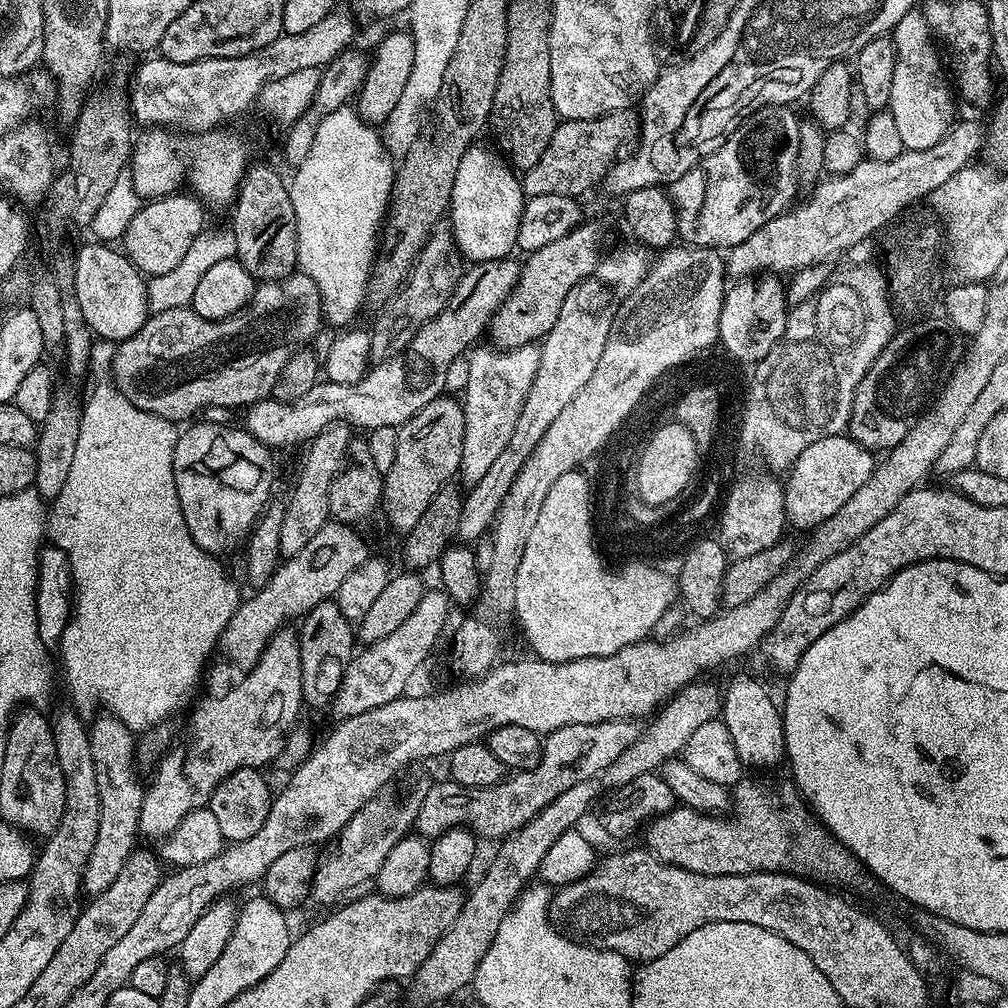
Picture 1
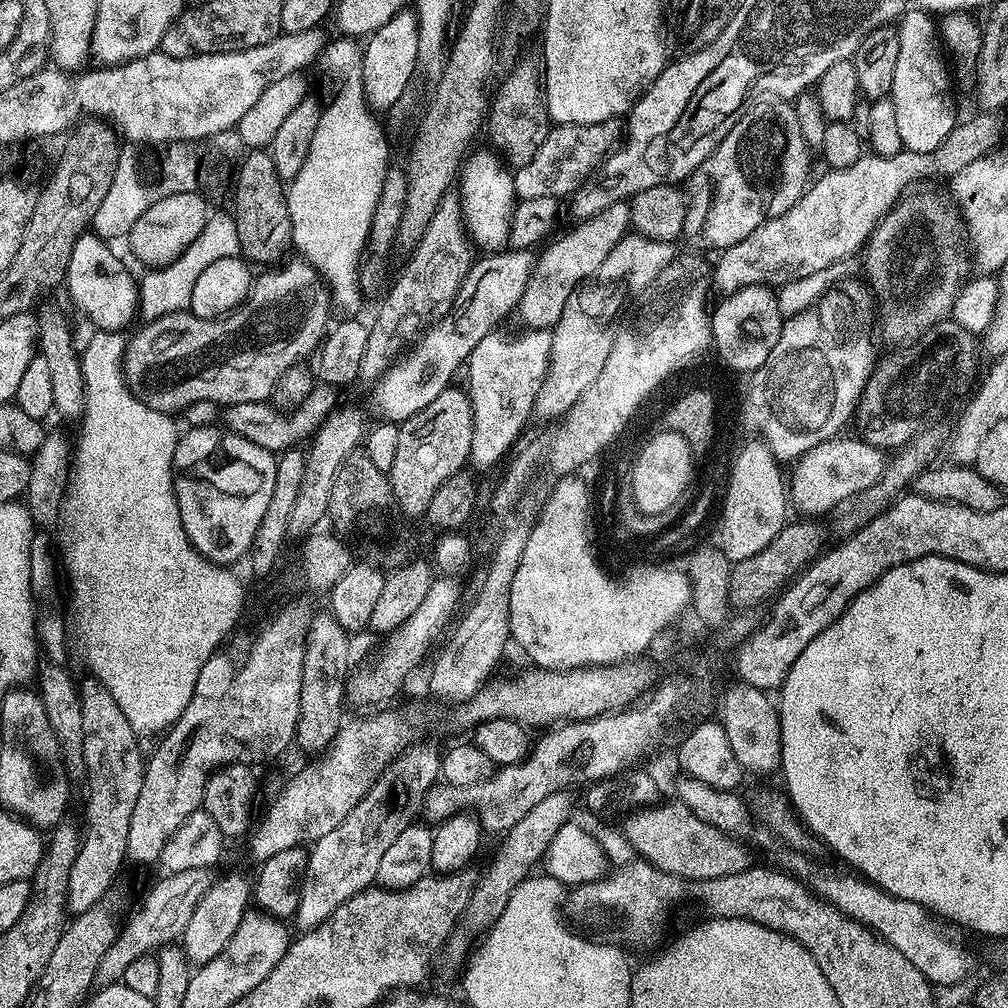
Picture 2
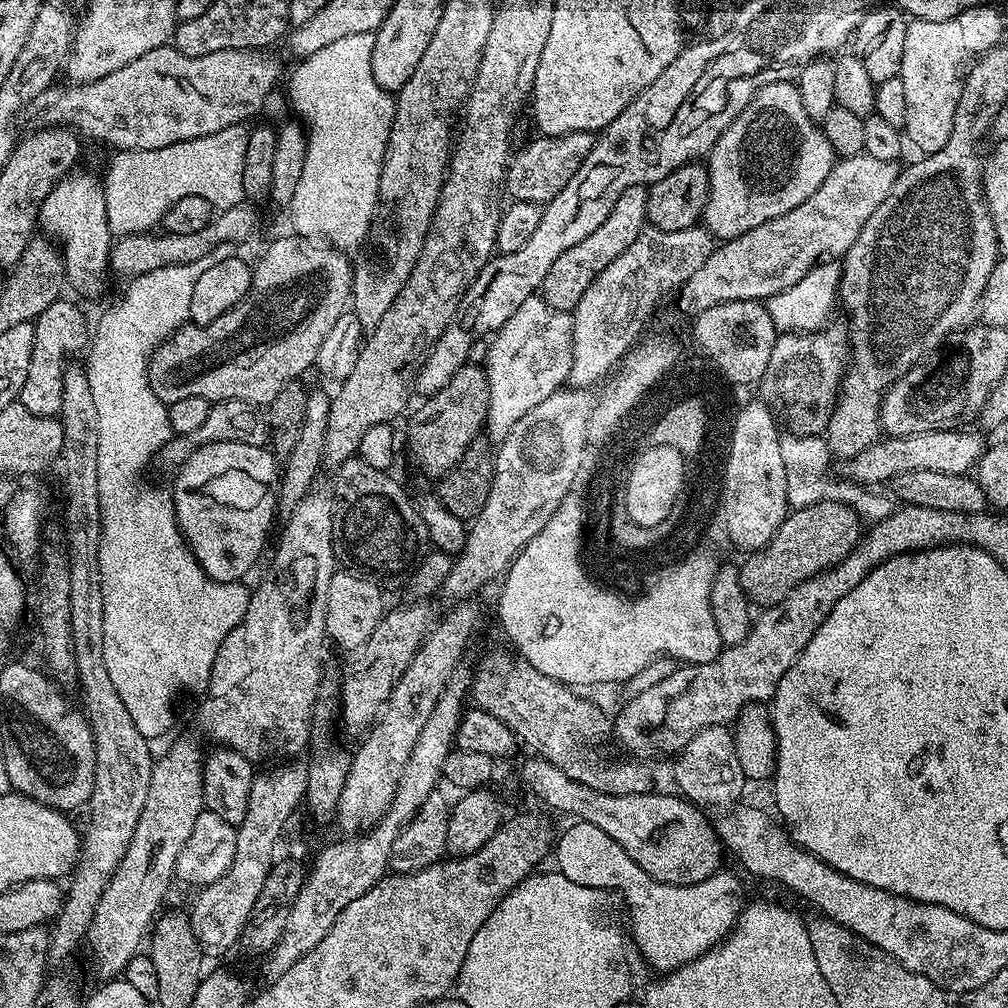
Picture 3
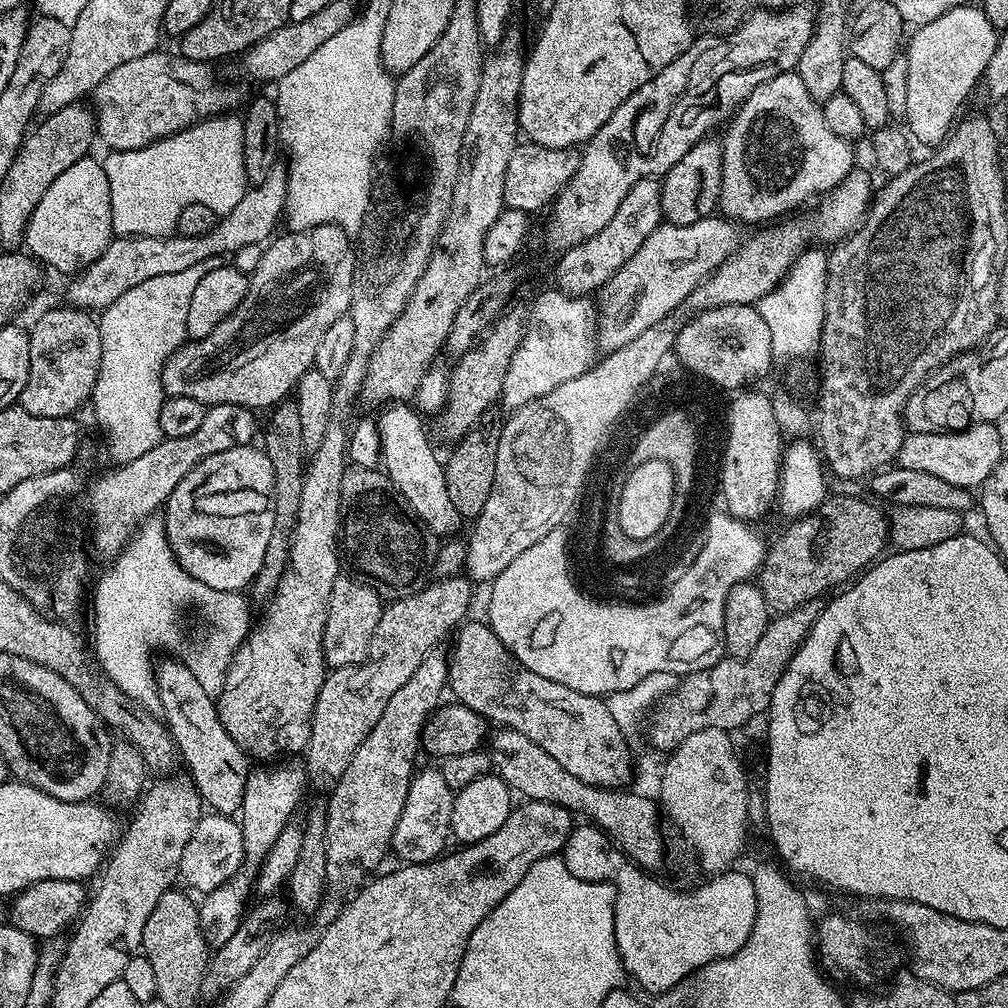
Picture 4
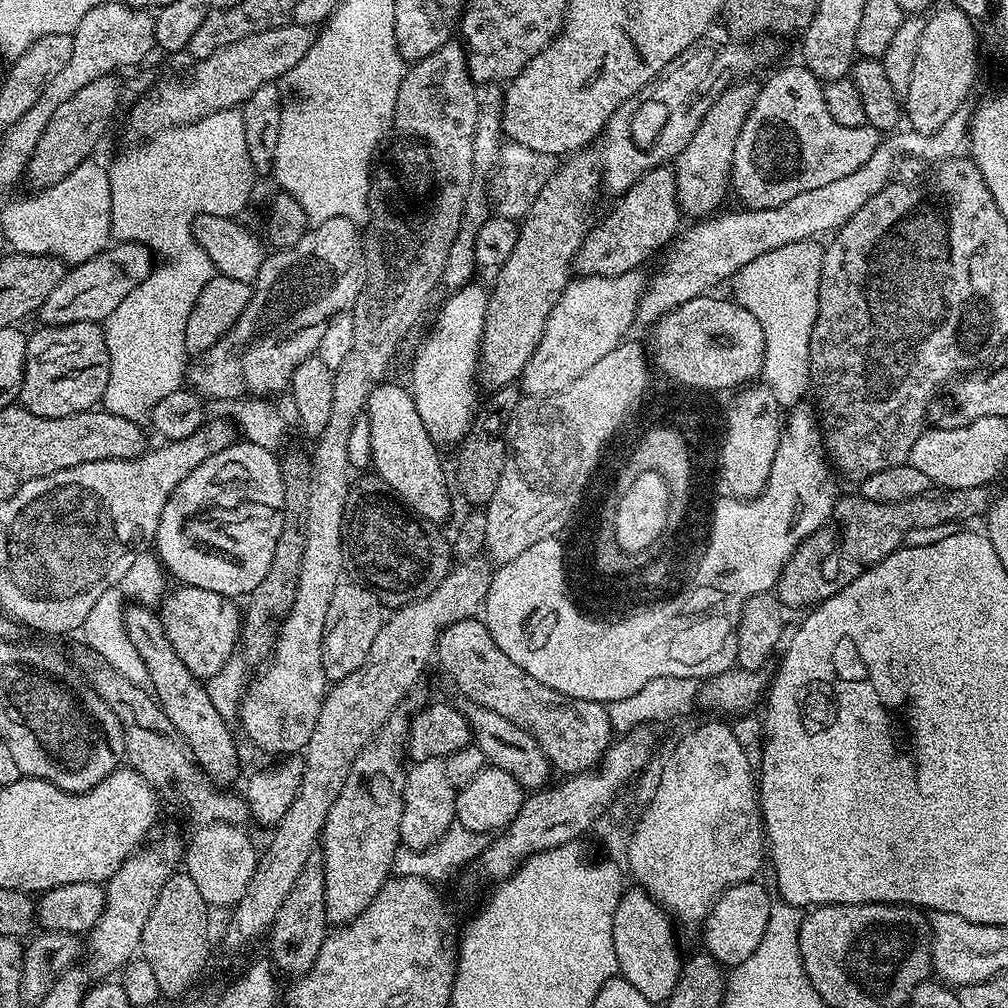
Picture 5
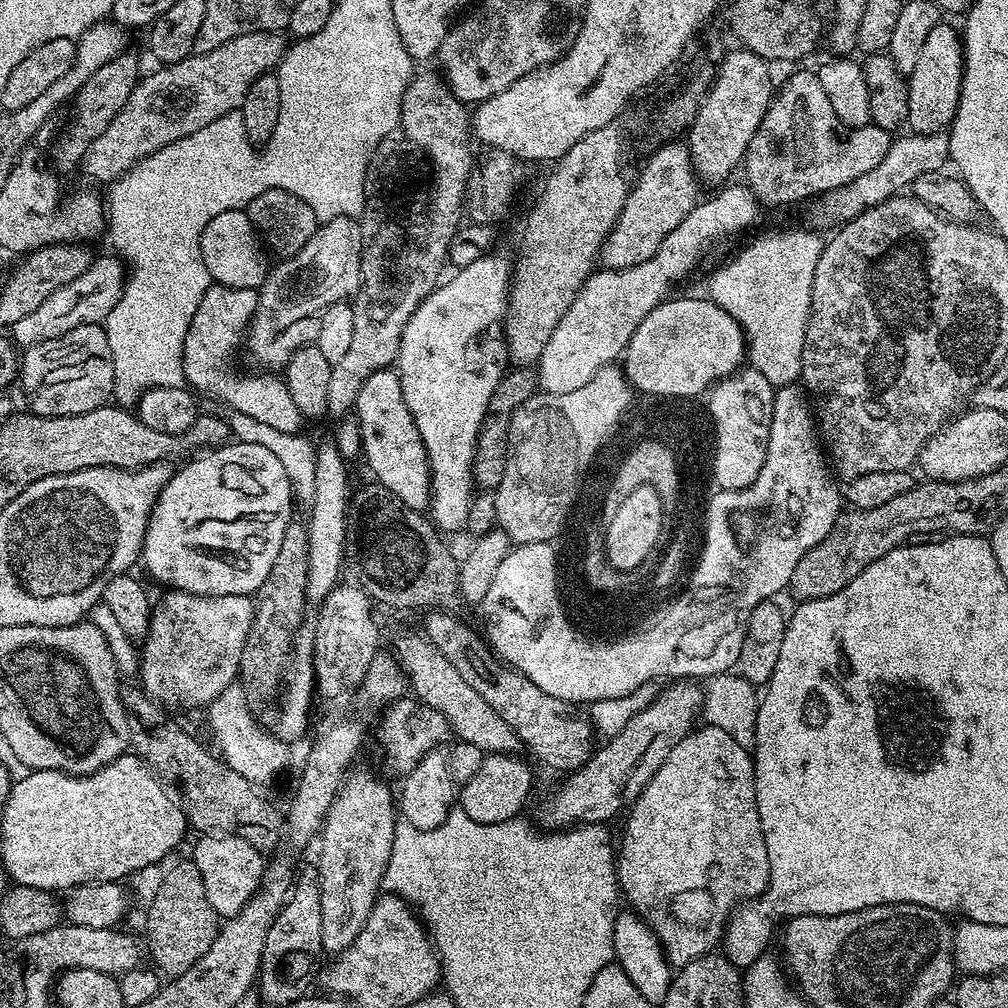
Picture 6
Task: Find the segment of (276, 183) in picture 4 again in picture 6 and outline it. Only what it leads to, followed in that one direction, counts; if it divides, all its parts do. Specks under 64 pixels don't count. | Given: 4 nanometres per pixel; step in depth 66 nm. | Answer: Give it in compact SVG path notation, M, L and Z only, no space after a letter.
M115 255L112 256L95 257L86 272L74 278L73 282L54 290L32 313L23 315L22 318L18 318L18 322L11 324L10 339L13 345L23 350L31 344L61 337L78 326L101 325L117 305L126 283L126 268L123 261Z

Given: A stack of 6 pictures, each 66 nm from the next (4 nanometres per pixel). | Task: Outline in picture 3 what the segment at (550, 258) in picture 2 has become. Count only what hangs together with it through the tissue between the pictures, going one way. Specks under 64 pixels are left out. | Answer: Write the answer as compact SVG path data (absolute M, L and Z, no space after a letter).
M645 185L630 186L630 190L626 190L622 194L622 198L618 198L618 202L614 202L614 210L610 214L610 218L606 218L606 222L602 222L602 226L598 226L598 230L594 230L594 234L582 238L582 242L578 242L578 246L570 246L570 250L566 250L566 254L562 254L562 258L558 258L558 262L554 262L554 266L550 266L550 274L546 274L542 289L542 299L550 307L559 312L571 313L572 309L578 306L578 298L582 298L582 294L586 294L586 286L590 286L590 282L594 282L594 278L598 278L598 274L602 274L602 270L606 270L606 266L610 266L610 262L614 262L614 258L618 258L618 254L622 254L622 250L626 250L626 246L630 246L630 242L634 242L634 238L638 238L638 234L643 232L646 227L647 197L648 188Z

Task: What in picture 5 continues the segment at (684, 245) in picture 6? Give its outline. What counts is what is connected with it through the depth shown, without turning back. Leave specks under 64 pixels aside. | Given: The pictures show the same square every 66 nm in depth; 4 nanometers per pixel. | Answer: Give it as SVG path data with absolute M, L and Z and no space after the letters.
M637 270L617 276L580 276L569 279L566 290L558 298L554 310L550 310L542 338L534 354L518 377L518 384L525 393L546 396L550 392L561 392L570 387L575 380L582 378L594 362L606 358L629 335L628 327L636 322L640 306L640 295L646 287L646 276Z

